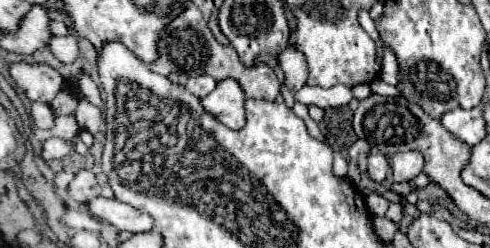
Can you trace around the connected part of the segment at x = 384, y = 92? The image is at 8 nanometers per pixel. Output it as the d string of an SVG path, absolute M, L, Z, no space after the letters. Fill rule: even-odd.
M376 79L370 84L371 91L373 93L382 95L382 96L399 96L400 92L396 86L391 86L387 83L384 83L381 79Z

